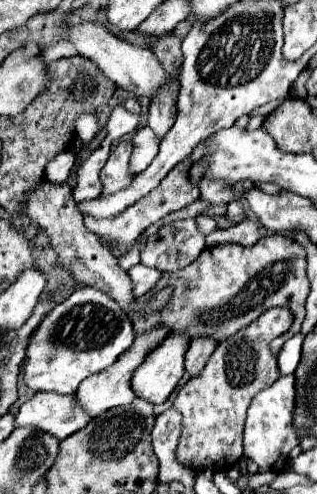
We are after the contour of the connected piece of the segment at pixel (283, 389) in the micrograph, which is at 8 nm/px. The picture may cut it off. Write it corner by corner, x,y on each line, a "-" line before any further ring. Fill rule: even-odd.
295,375
279,377
271,387
257,393
251,401
245,423
245,457
259,465
259,471
281,471
293,447
299,445
299,435
293,429
295,411

